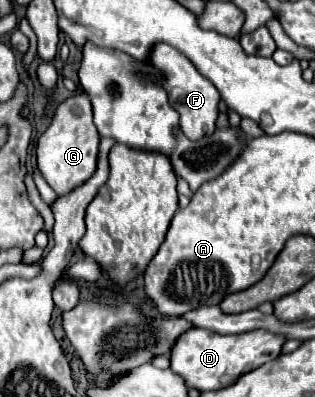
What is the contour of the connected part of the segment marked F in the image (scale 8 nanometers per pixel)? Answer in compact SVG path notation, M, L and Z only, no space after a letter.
M159 44L151 52L151 66L157 66L165 74L165 90L169 94L169 104L179 114L179 130L189 140L201 140L203 136L211 136L215 132L215 122L219 118L219 90L211 84L211 80L203 78L201 72L187 62L187 56L183 56L179 50Z

